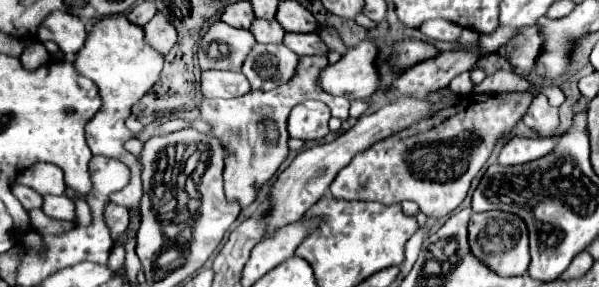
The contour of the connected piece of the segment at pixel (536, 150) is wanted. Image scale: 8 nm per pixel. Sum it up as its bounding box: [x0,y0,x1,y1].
[499,137,555,165]

